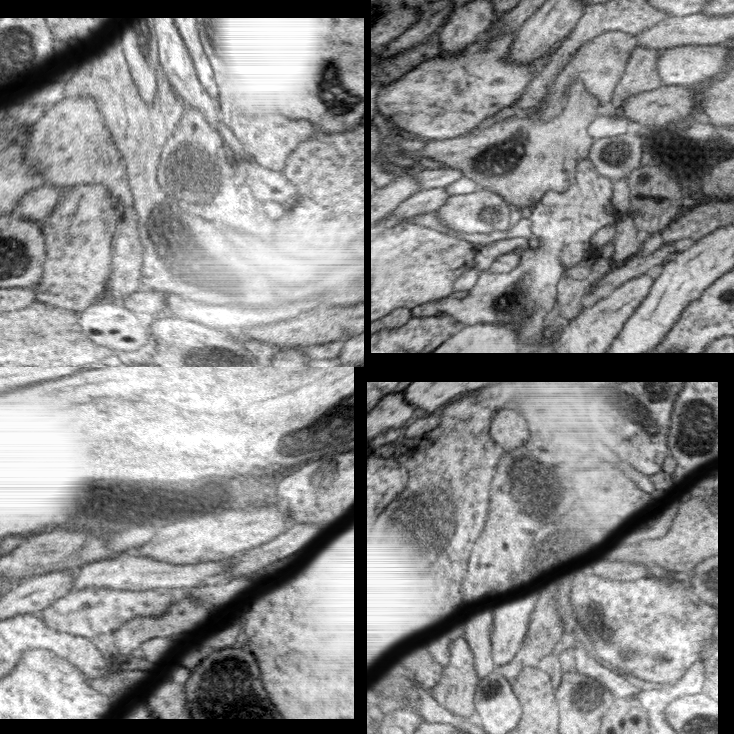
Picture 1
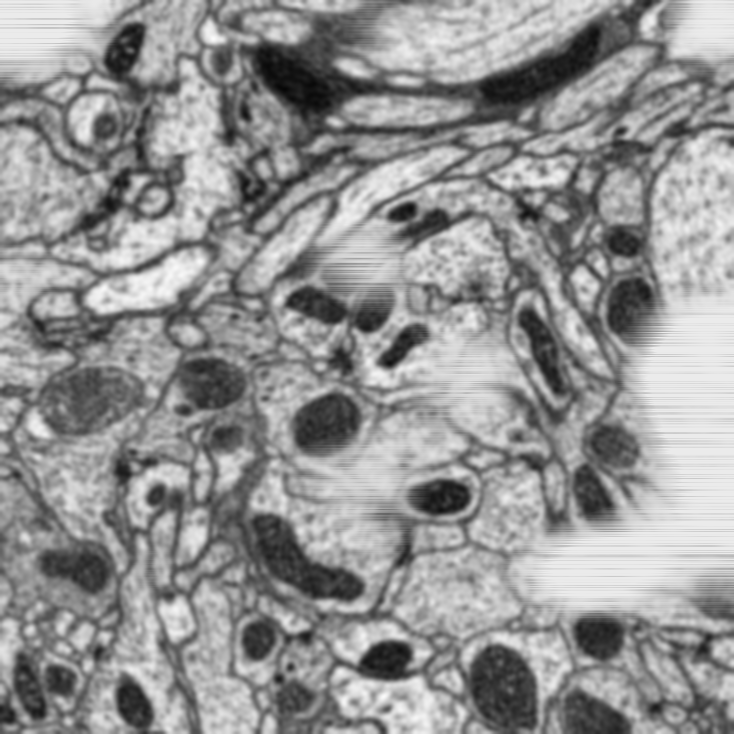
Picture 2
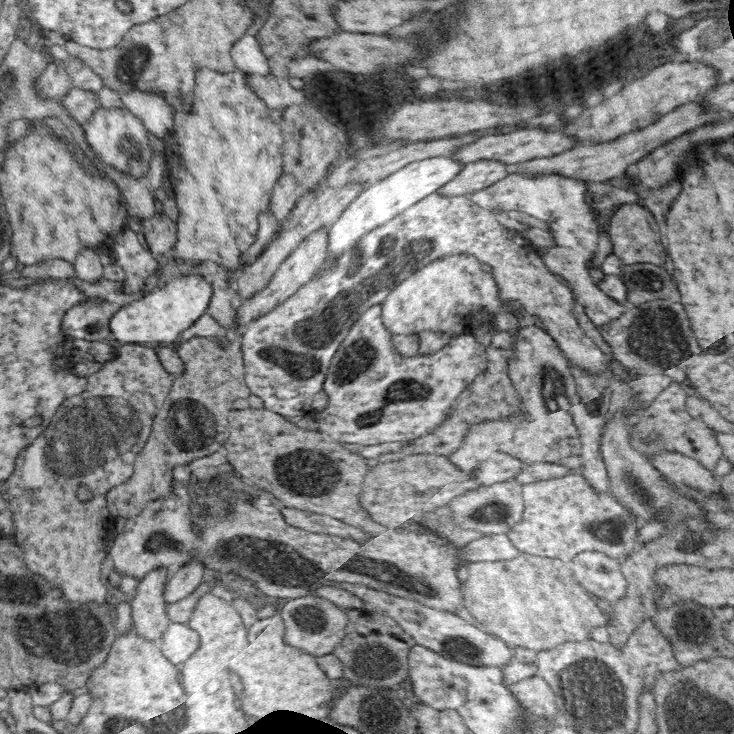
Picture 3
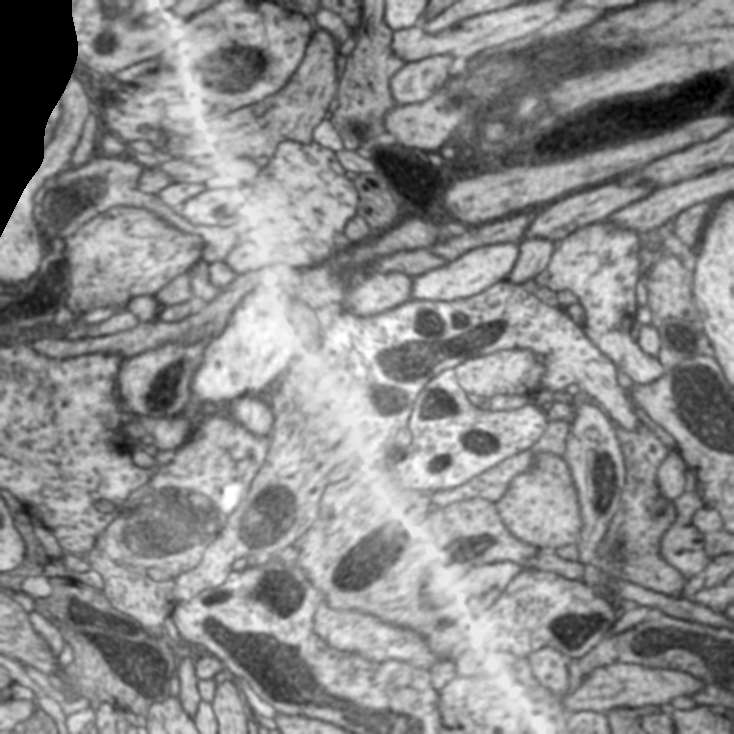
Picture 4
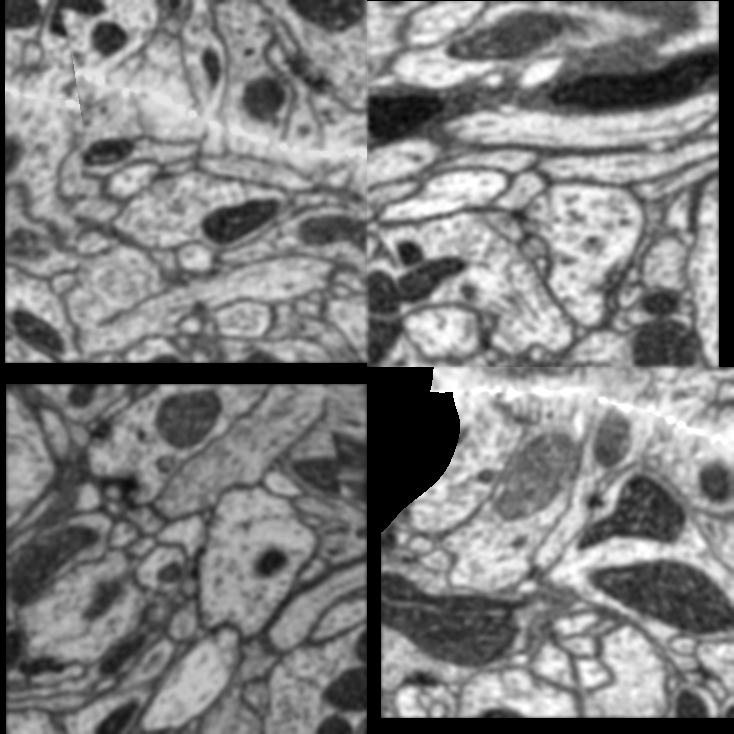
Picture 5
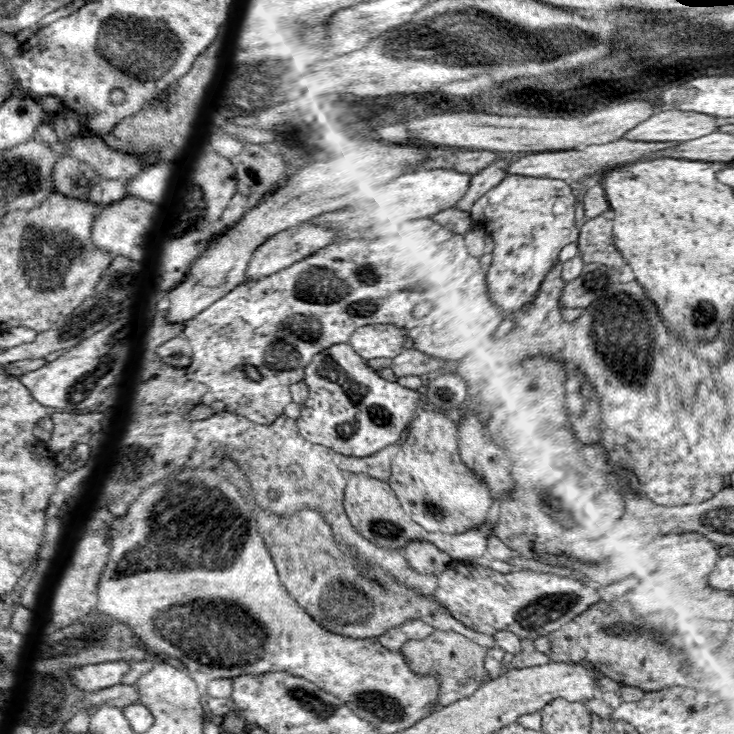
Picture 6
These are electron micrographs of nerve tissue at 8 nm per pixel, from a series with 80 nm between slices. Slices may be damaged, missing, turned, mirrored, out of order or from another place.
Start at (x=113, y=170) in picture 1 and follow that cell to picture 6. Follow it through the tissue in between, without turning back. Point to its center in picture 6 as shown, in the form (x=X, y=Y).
(x=436, y=485)

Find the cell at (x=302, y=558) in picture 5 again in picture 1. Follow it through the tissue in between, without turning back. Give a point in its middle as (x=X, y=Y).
(x=563, y=225)

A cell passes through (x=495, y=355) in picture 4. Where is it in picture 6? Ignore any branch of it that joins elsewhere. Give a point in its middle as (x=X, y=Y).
(x=377, y=341)

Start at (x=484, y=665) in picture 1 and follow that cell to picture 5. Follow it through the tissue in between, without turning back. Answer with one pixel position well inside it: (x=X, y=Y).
(x=552, y=665)

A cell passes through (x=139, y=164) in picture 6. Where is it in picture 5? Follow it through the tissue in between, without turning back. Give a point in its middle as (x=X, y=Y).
(x=149, y=522)

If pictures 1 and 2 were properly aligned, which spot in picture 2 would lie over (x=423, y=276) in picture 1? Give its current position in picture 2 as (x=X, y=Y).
(x=61, y=207)

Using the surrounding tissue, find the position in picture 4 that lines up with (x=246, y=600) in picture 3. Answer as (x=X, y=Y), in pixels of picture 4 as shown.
(x=254, y=707)

